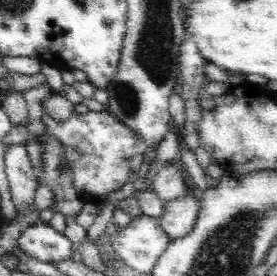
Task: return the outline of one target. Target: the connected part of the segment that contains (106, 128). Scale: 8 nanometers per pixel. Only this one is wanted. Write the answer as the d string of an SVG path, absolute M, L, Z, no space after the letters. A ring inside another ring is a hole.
M73 110L68 118L60 119L43 114L39 121L46 135L61 144L56 168L58 175L70 177L76 198L83 203L96 203L110 192L120 189L127 183L130 160L147 152L146 145L142 145L140 138L134 137L134 133L110 112L89 110L81 114ZM77 147L88 156L79 158L75 154Z

